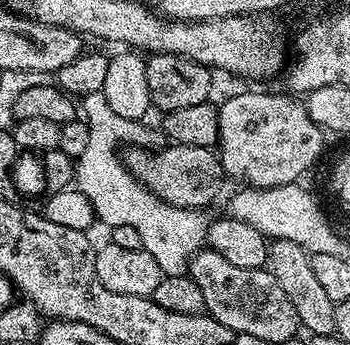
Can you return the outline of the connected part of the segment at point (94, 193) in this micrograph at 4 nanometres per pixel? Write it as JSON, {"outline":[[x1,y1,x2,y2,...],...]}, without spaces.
{"outline":[[102,93,83,98,82,114,88,124,88,139,86,152,75,159,75,189,82,191,86,200,90,200,101,223,104,221,108,226,125,226,133,230,137,238,135,241,150,252,150,256,154,256,154,261,165,276,185,273,192,255,205,249,209,215,204,215,207,213,203,209,183,210,166,204,134,177,119,153,116,155,116,146,120,145,124,145,124,148,152,148,157,145,155,132,147,130,143,121,118,116]]}

